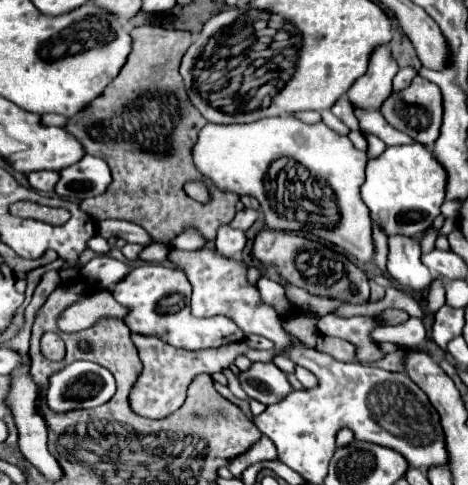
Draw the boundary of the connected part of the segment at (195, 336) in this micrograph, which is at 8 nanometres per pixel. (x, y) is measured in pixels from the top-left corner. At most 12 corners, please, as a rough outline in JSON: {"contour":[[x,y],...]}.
{"contour":[[161,264],[133,268],[111,294],[131,332],[175,348],[245,338],[227,316],[195,318],[191,284]]}

